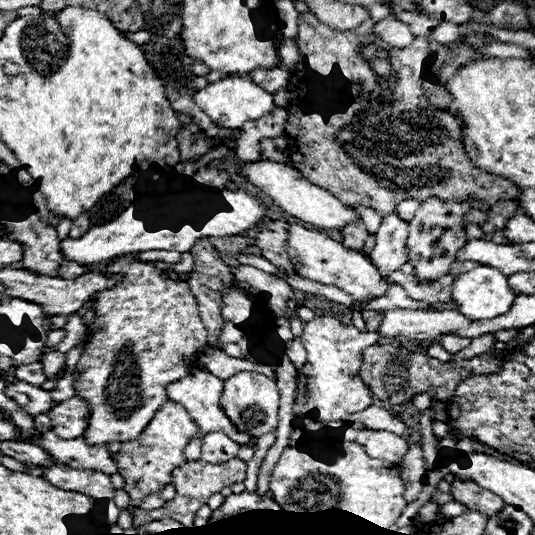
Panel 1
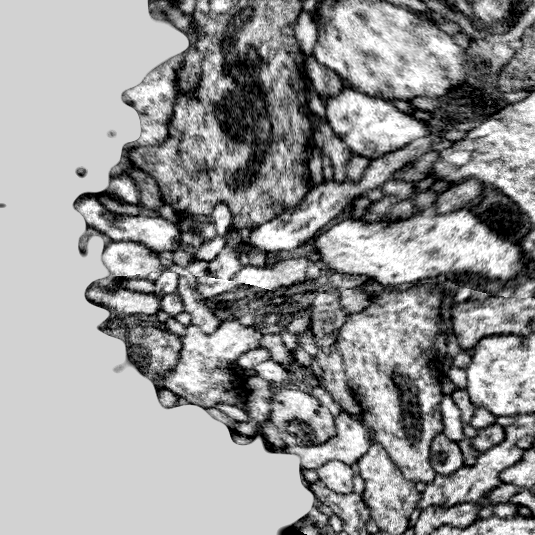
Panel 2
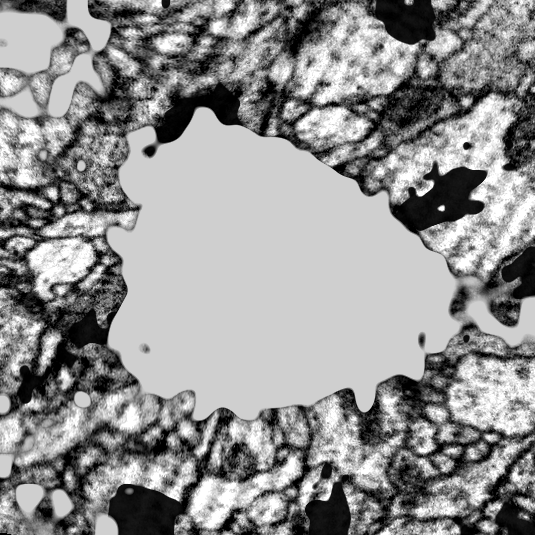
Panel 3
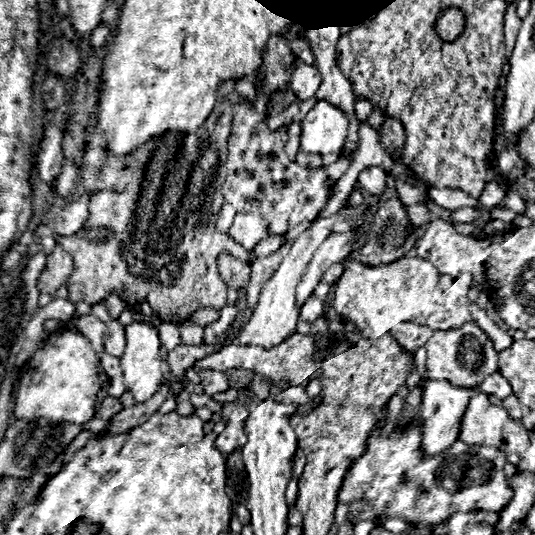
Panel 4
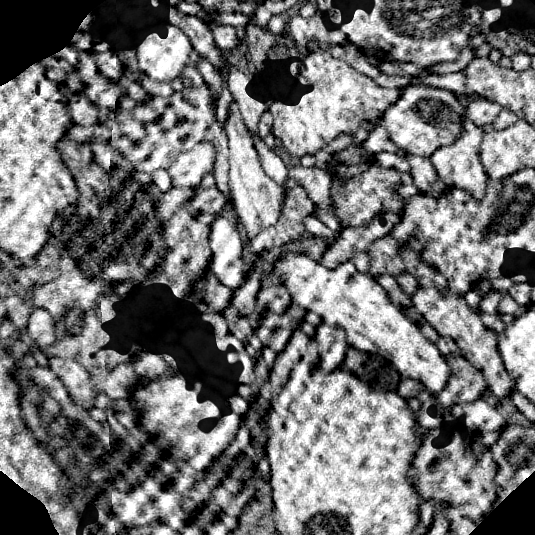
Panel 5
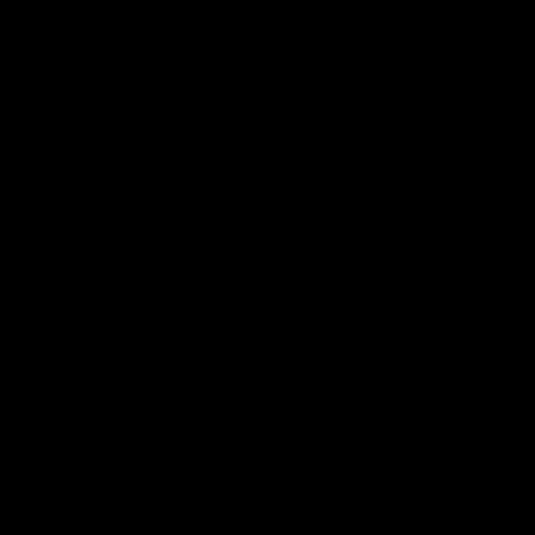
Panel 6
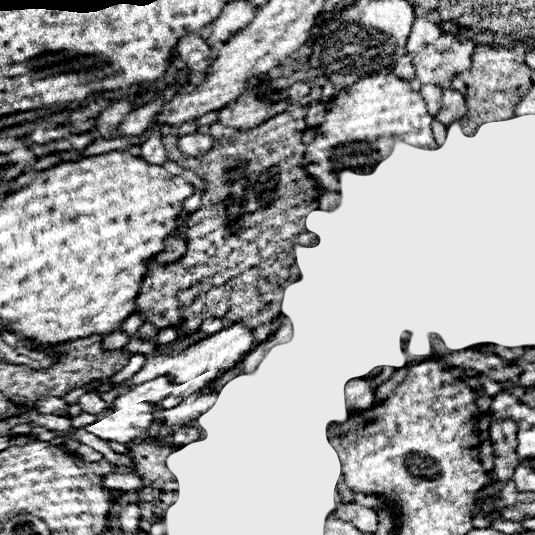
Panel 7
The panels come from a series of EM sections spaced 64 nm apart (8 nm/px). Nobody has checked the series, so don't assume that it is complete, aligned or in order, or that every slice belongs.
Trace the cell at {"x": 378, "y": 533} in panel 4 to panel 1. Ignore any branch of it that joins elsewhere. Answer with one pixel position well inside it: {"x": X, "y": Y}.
{"x": 53, "y": 360}

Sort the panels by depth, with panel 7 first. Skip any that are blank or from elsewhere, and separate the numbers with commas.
7, 3, 2, 1, 5, 4

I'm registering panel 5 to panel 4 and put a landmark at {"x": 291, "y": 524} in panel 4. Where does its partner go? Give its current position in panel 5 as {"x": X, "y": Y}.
{"x": 448, "y": 345}

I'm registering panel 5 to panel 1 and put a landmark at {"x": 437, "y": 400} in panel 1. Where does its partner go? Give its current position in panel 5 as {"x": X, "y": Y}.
{"x": 266, "y": 9}

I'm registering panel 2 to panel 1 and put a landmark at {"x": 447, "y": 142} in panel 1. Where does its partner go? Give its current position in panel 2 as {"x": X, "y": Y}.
{"x": 187, "y": 119}

